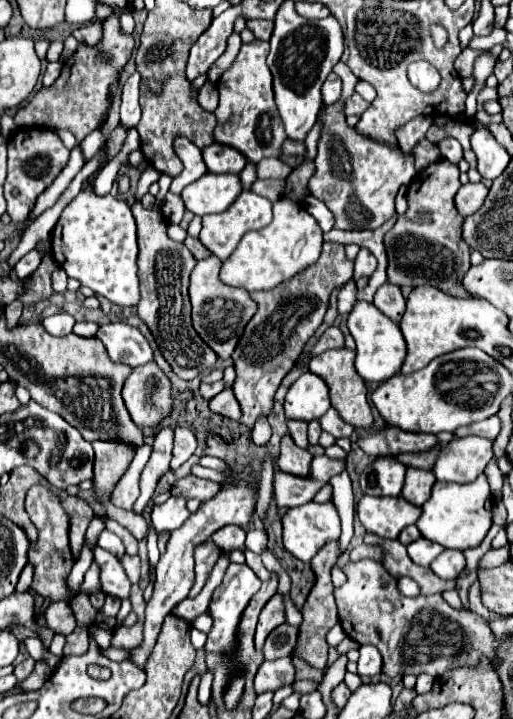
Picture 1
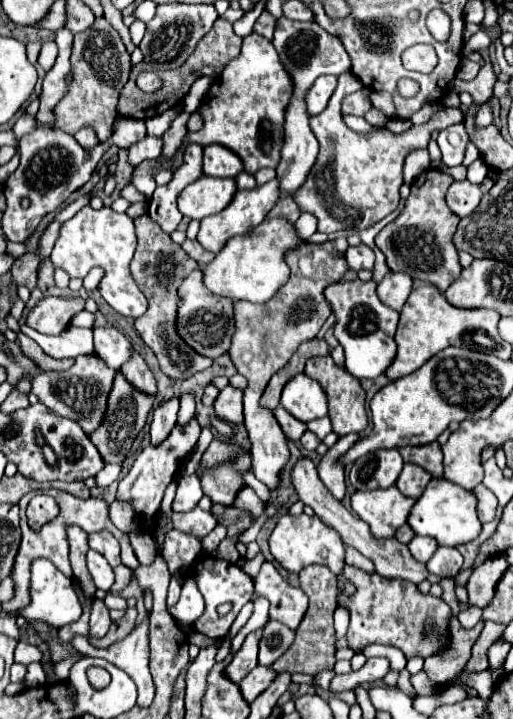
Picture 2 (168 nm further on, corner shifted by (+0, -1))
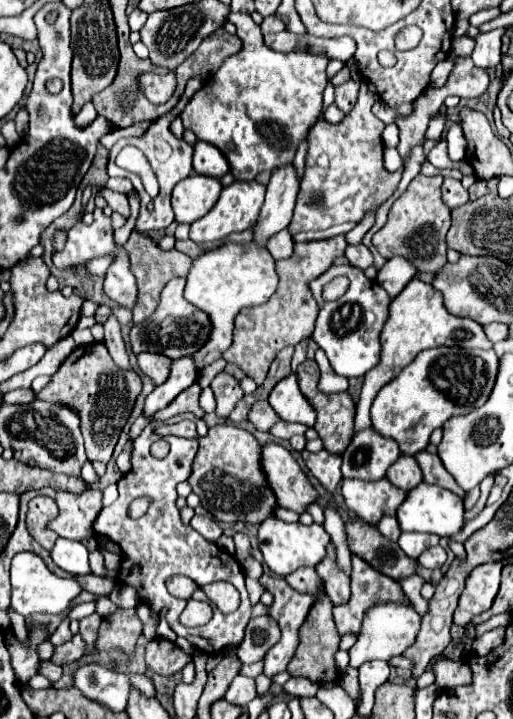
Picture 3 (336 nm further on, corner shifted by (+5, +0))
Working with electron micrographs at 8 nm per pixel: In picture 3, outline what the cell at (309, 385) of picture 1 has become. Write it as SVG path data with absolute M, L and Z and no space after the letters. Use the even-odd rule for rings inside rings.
M289 374L281 382L277 382L277 386L269 394L269 404L285 422L299 422L305 426L315 424L313 406L301 394L295 374Z

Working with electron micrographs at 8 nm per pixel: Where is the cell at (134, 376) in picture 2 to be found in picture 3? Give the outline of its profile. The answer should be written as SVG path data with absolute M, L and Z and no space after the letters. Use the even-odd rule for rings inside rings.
M113 314L105 322L105 346L111 354L111 358L115 360L115 364L119 364L121 368L131 368L127 352L125 352L125 342L121 338L121 328Z

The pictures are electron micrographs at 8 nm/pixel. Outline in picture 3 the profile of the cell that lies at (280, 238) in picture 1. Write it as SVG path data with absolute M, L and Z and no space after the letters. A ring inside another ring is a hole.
M253 242L225 244L193 260L193 266L187 274L185 300L189 300L189 304L195 308L201 308L211 320L209 340L193 354L197 370L203 370L207 364L221 358L221 352L229 348L233 320L241 308L263 304L274 294L279 281L274 262L266 247L257 246Z

